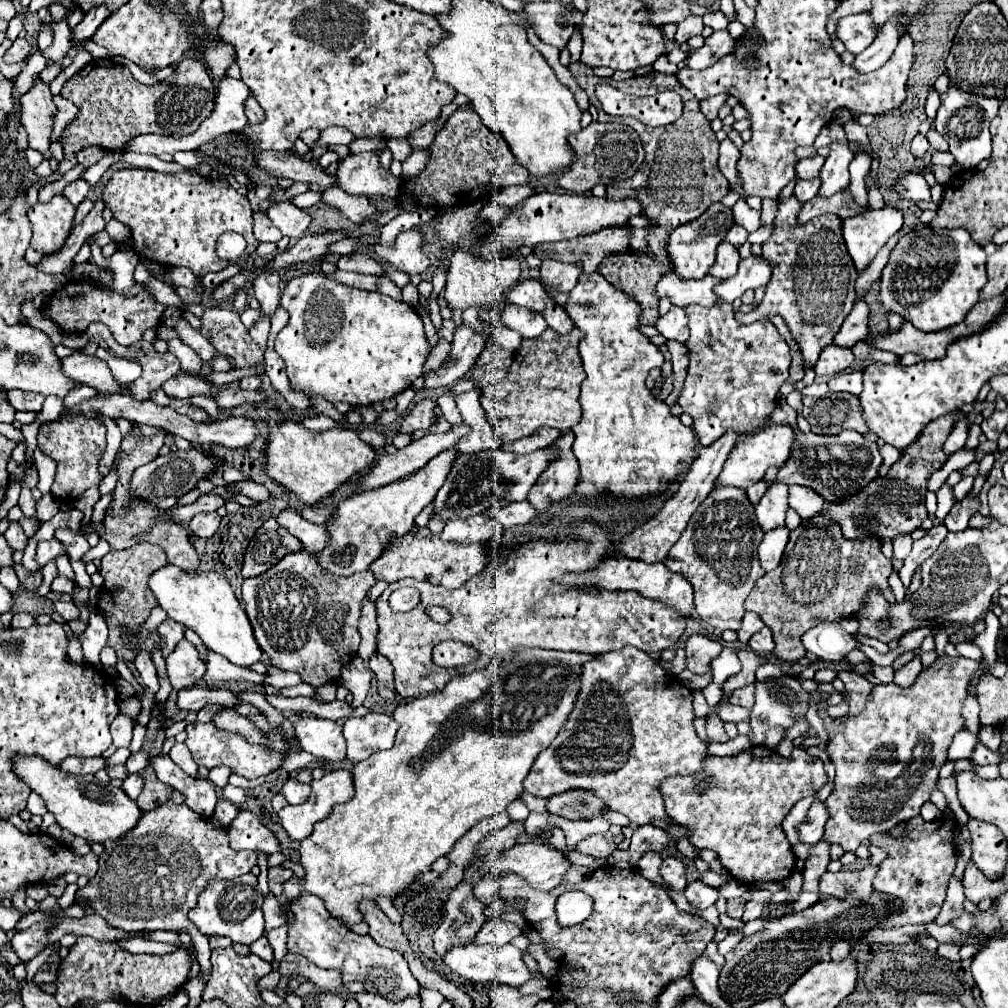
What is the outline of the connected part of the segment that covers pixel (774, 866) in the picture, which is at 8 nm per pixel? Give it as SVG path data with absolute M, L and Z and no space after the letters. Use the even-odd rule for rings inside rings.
M760 745L760 747L750 747L734 757L708 755L708 759L704 761L704 771L700 775L684 775L684 777L674 775L670 779L664 779L662 791L664 791L666 813L672 817L672 821L692 829L690 843L696 845L698 849L714 851L722 867L734 879L738 879L744 885L752 885L756 881L784 881L788 875L792 875L794 853L782 831L782 821L796 801L814 795L824 783L826 783L826 771L824 771L824 763L818 757L802 751L800 747L794 749L792 757L780 757L774 749ZM702 781L710 783L704 791L698 789Z

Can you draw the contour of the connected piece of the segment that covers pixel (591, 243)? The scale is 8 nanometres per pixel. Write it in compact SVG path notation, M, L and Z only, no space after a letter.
M602 229L594 235L576 237L568 241L556 241L556 243L544 243L536 245L534 255L540 259L554 259L562 263L582 263L586 265L586 273L596 271L598 263L618 251L626 251L630 241L630 231L622 229Z

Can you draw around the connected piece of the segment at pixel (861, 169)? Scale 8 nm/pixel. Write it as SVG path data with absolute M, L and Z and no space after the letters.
M860 153L854 157L852 165L850 165L850 191L856 199L856 203L860 203L862 207L868 205L868 193L866 193L866 185L864 185L864 177L870 169L870 157Z

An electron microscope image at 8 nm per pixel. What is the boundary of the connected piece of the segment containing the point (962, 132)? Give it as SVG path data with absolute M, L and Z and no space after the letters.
M950 85L948 93L942 95L942 105L938 111L938 117L934 121L934 127L938 133L942 133L950 145L950 153L956 159L956 165L964 171L974 169L980 161L990 159L992 153L992 143L990 143L990 123L998 113L998 99L988 99L988 97L978 97L970 95L954 85Z

